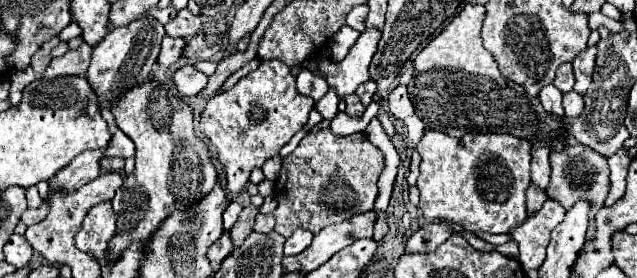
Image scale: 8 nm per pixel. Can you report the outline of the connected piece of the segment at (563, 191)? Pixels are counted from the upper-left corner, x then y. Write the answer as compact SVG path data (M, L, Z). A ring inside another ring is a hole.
M570 143L562 153L550 153L550 165L552 165L552 179L550 185L546 189L546 195L550 199L560 201L566 209L570 209L572 203L576 203L578 199L586 199L592 203L592 211L590 211L590 227L586 233L586 239L594 237L594 215L598 213L598 209L604 205L604 199L608 195L608 165L606 165L606 157L598 155L596 151L592 151L586 145L580 143Z

